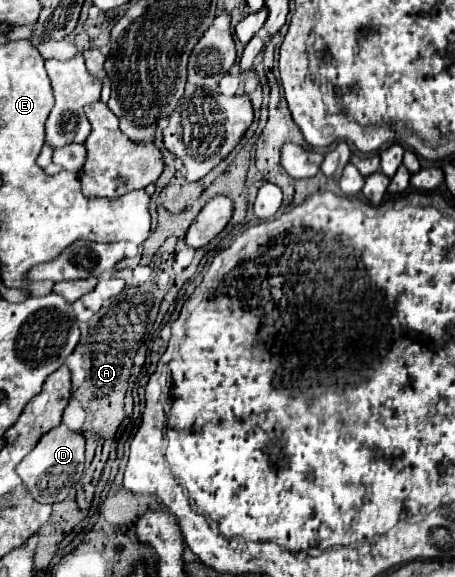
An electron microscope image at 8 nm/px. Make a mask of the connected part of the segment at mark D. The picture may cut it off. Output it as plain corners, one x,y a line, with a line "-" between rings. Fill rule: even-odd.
60,424
54,430
46,432
38,440
34,450
16,466
16,472
22,478
24,486
28,488
30,496
42,504
62,502
80,480
82,470
84,470
84,436
78,430
70,430
66,424

